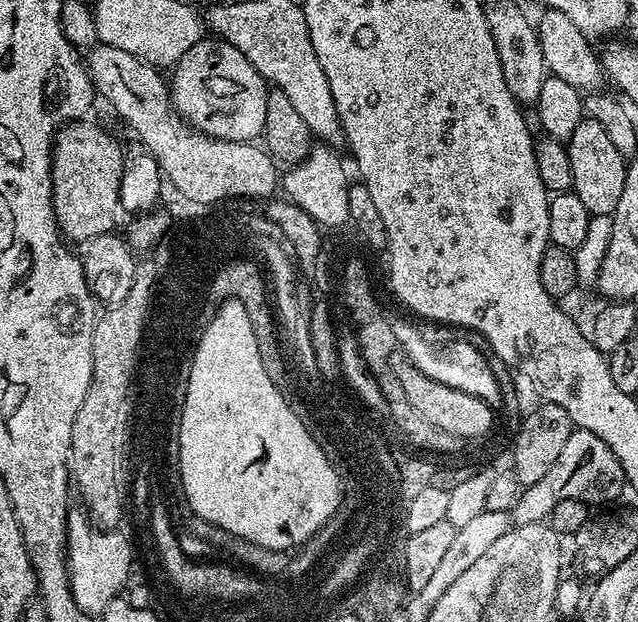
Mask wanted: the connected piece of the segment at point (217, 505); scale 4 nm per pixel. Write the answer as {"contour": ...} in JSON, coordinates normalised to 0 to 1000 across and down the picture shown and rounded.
{"contour":[[[328,532],[304,559],[281,683],[276,757],[281,765],[285,762],[285,789],[298,807],[296,820],[382,870],[414,876],[417,889],[472,881],[514,834],[525,833],[520,804],[530,802],[530,789],[520,786],[517,751],[509,751],[505,736],[495,735],[503,715],[436,627],[437,617],[420,595],[412,559],[403,555],[401,535]]]}

